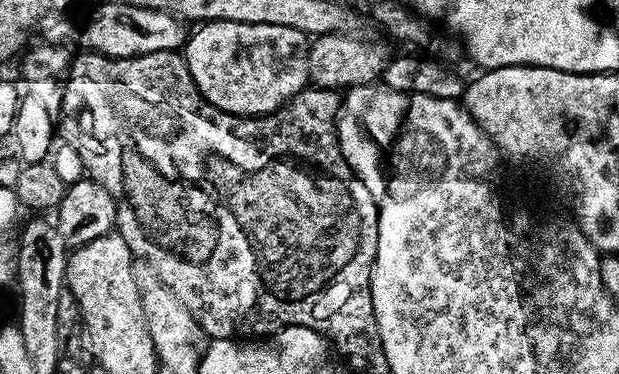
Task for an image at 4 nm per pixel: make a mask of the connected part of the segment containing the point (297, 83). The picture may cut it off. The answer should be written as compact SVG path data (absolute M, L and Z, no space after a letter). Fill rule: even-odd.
M222 21L197 26L182 54L197 90L208 103L231 115L270 115L309 86L309 36L286 25Z

